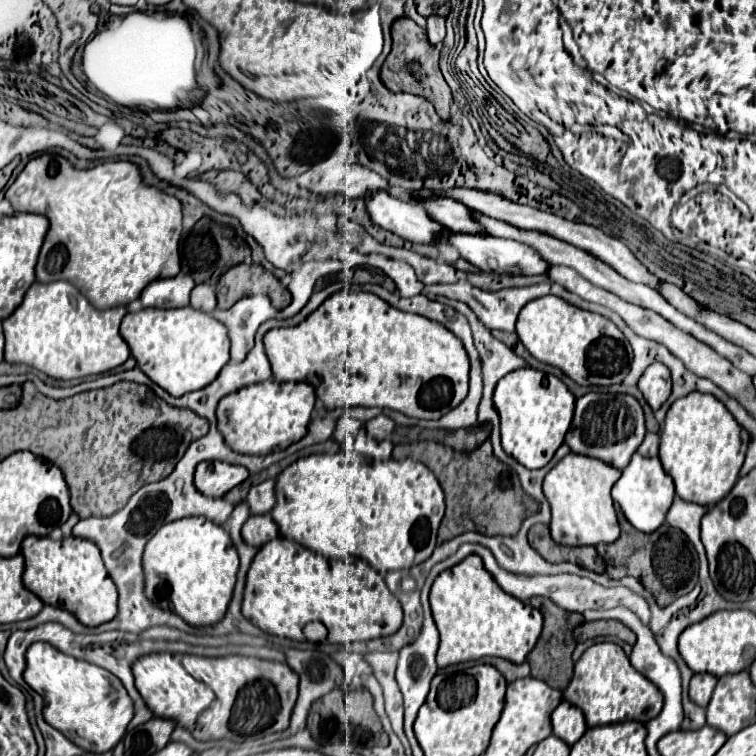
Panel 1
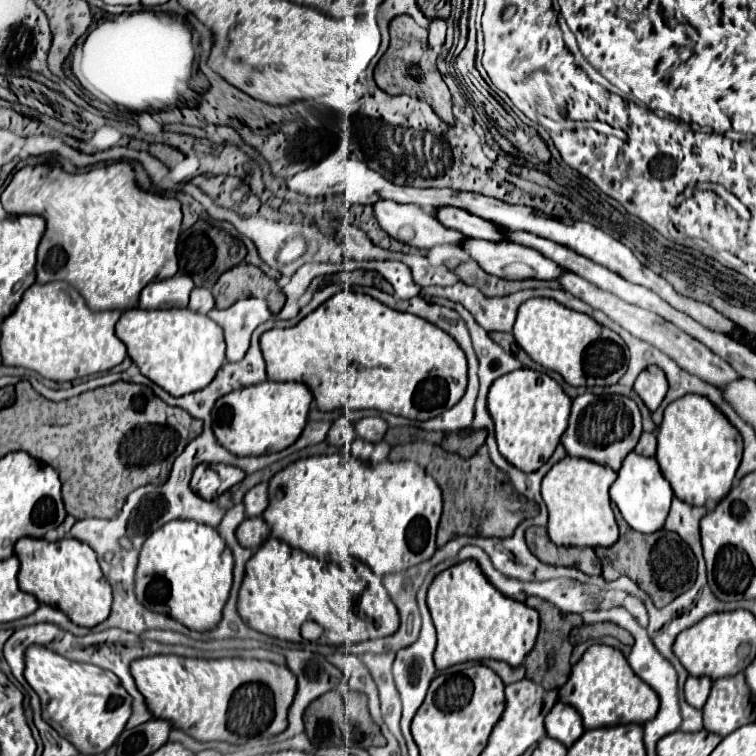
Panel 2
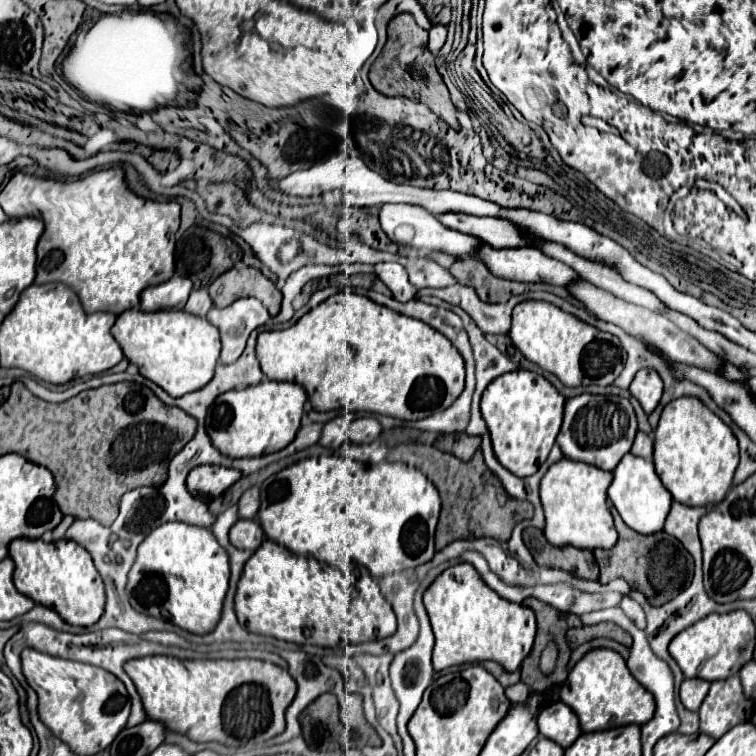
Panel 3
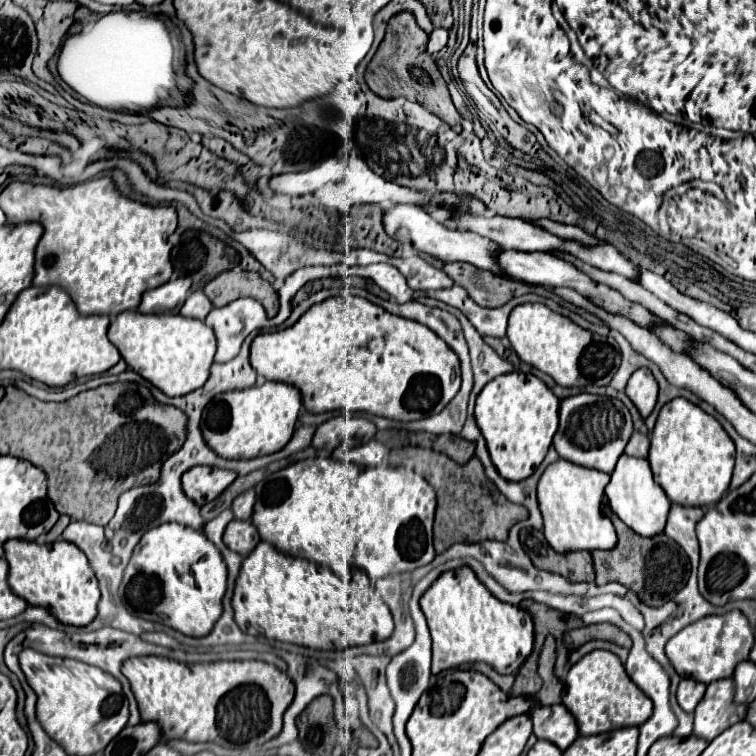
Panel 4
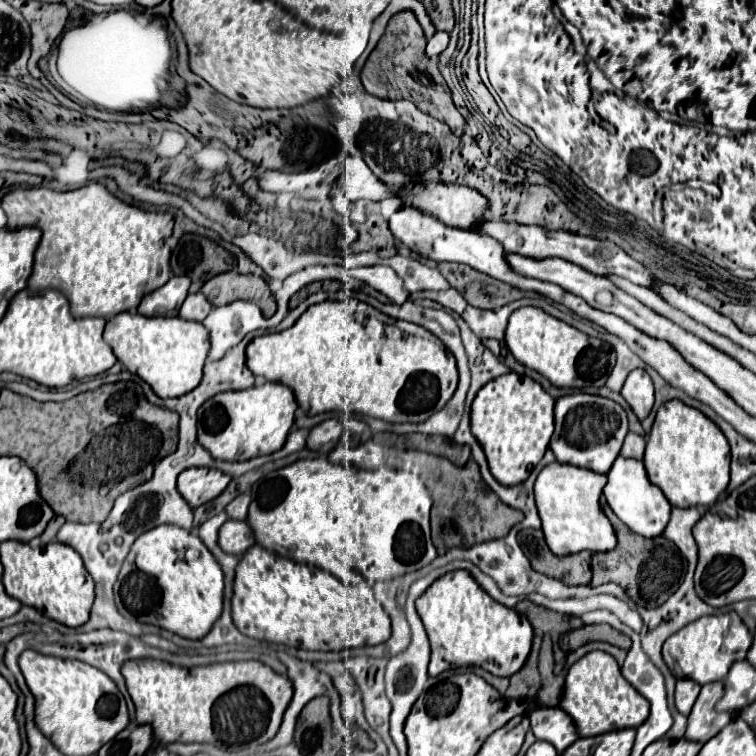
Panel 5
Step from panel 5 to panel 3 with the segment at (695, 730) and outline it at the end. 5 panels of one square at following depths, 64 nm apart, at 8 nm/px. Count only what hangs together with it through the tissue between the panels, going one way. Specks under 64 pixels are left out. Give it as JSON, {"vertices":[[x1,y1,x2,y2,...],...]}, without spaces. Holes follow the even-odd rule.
{"vertices":[[740,676,716,680,700,706,700,732,712,738,724,736,740,722,748,722,754,714,754,702,744,696]]}

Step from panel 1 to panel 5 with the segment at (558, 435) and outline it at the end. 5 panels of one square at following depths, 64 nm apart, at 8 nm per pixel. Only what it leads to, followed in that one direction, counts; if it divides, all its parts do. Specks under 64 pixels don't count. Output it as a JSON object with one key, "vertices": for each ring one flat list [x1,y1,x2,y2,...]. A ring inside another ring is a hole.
{"vertices":[[508,372,488,382,472,402,472,434,482,444,490,472,500,484,520,484,542,460,554,432,554,398,530,376]]}

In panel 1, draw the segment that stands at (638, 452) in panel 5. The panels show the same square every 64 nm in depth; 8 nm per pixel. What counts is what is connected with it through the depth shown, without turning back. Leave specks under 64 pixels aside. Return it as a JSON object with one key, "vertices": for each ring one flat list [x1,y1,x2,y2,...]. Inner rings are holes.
{"vertices":[[648,432,646,438,644,438,644,442,640,444,638,452,640,452,642,456,658,456,658,444,660,444,660,436]]}

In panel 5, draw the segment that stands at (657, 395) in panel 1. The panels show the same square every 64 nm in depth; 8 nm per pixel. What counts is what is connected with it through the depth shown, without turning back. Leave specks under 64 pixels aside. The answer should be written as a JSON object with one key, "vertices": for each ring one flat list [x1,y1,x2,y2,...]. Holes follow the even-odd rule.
{"vertices":[[644,368,634,370,626,378,626,384,620,394,626,398,626,402,632,406,632,410,640,420,644,420,650,414,654,406,654,384]]}

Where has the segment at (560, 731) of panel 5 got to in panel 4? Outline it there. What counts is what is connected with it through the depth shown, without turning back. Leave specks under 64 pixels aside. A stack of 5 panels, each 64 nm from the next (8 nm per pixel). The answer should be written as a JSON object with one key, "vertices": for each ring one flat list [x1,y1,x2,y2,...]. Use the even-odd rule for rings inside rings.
{"vertices":[[562,704,536,706,530,718,534,724,534,734,554,742,560,750,566,750,578,738,576,720,568,710,562,708]]}

